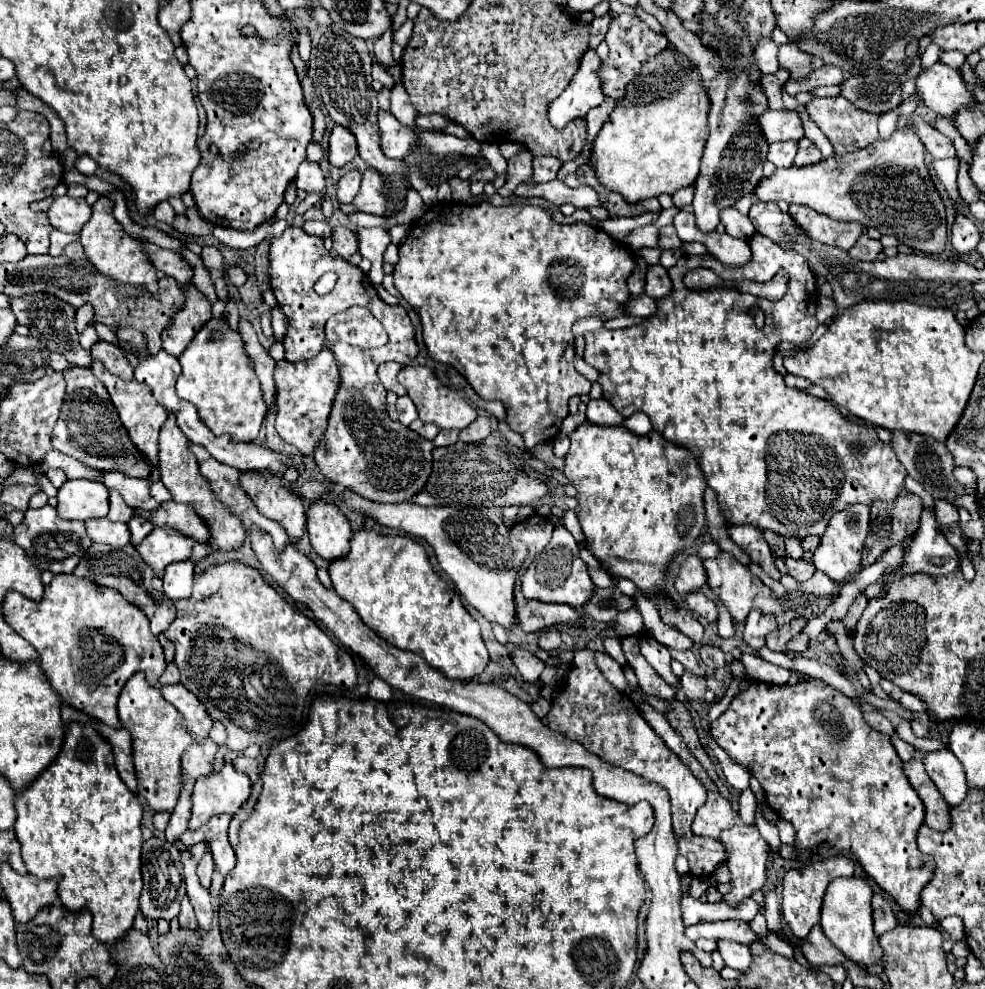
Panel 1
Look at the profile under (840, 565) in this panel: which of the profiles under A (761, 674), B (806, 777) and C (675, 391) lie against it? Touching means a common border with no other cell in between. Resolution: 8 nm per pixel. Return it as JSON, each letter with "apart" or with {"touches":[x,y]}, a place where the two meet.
{"A":"apart","B":"apart","C":{"touches":[839,510]}}

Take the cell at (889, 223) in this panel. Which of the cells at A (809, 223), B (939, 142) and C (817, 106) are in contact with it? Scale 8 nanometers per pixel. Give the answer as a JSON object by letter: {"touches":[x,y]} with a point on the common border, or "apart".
{"A":{"touches":[828,215]},"B":{"touches":[916,131]},"C":{"touches":[856,149]}}

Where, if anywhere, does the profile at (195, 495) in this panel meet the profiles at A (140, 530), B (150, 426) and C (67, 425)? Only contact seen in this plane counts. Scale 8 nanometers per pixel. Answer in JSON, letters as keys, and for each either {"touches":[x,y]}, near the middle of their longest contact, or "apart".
{"A":"apart","B":{"touches":[158,437]},"C":{"touches":[159,471]}}

